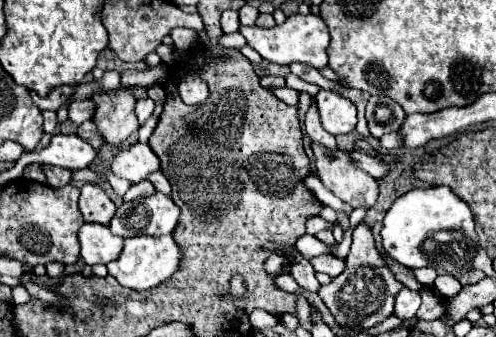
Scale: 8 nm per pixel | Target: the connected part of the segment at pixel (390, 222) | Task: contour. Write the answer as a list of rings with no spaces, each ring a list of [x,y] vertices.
[[[447,187],[413,189],[409,193],[401,195],[387,211],[383,229],[381,229],[383,247],[397,263],[401,263],[409,269],[415,269],[415,267],[433,267],[435,269],[435,253],[427,253],[423,249],[423,243],[441,229],[447,229],[447,231],[461,229],[464,237],[473,246],[478,241],[473,213],[471,213],[469,205],[463,199],[459,199],[451,189],[447,189]]]

